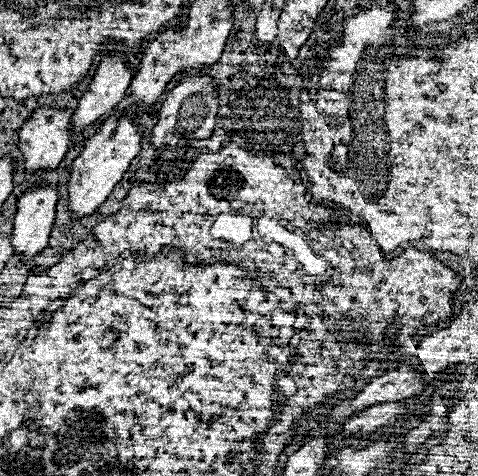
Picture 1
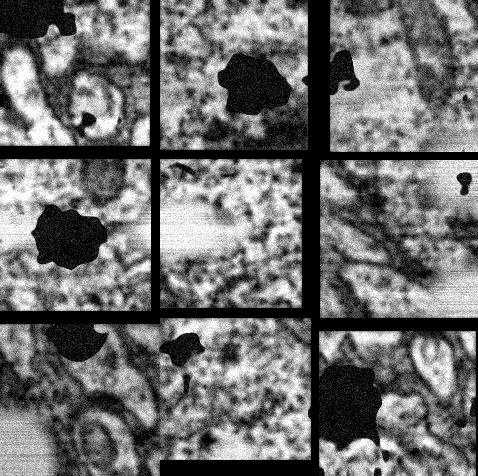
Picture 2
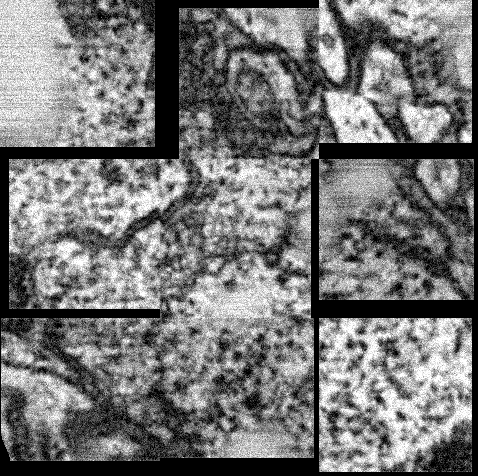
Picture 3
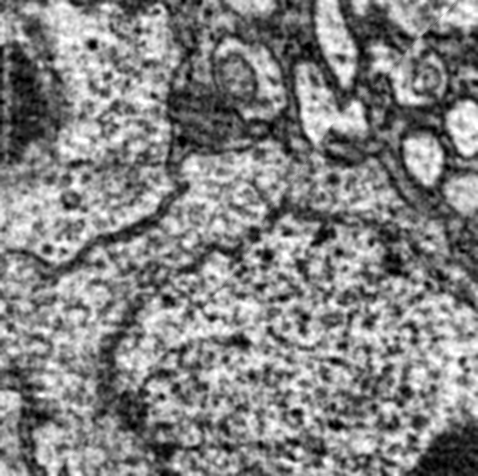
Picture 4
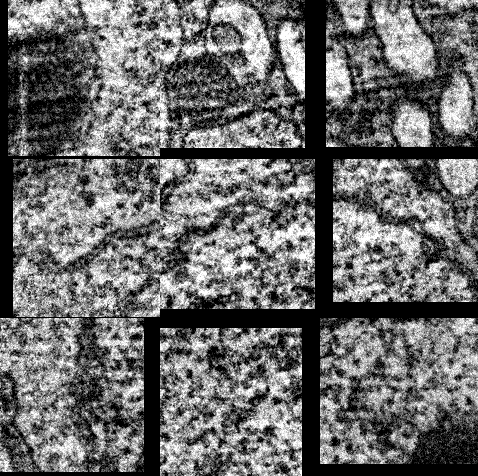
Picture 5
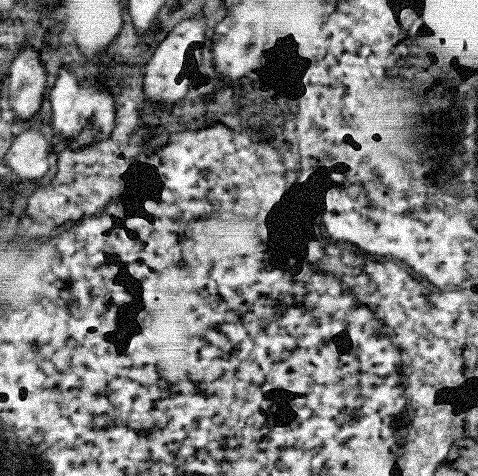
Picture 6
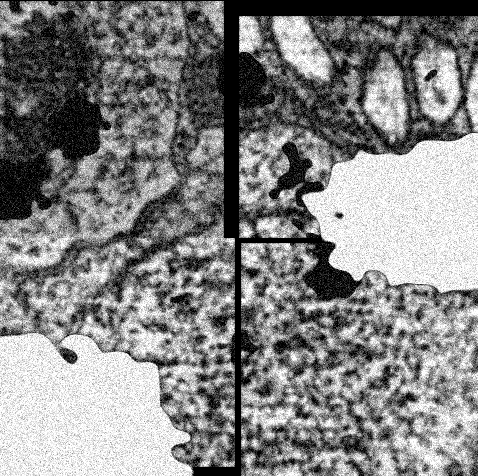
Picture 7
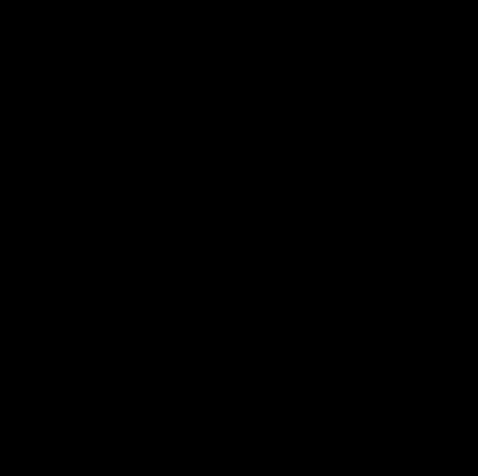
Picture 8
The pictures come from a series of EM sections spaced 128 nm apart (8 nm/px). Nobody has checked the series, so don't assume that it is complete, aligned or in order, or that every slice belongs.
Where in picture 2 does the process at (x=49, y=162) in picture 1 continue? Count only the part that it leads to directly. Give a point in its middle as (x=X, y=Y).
(x=97, y=109)

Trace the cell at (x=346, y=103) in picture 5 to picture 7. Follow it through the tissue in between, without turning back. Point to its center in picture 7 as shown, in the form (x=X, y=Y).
(x=300, y=49)

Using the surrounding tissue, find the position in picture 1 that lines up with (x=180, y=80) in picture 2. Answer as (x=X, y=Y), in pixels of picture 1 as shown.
(x=129, y=411)

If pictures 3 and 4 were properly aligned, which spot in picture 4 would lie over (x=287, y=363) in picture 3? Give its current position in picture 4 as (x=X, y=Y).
(x=281, y=369)

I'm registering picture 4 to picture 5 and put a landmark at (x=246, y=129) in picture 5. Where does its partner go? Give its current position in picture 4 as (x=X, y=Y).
(x=251, y=150)

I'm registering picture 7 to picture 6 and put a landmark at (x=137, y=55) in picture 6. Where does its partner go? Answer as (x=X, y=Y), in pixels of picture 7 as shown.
(x=348, y=59)

